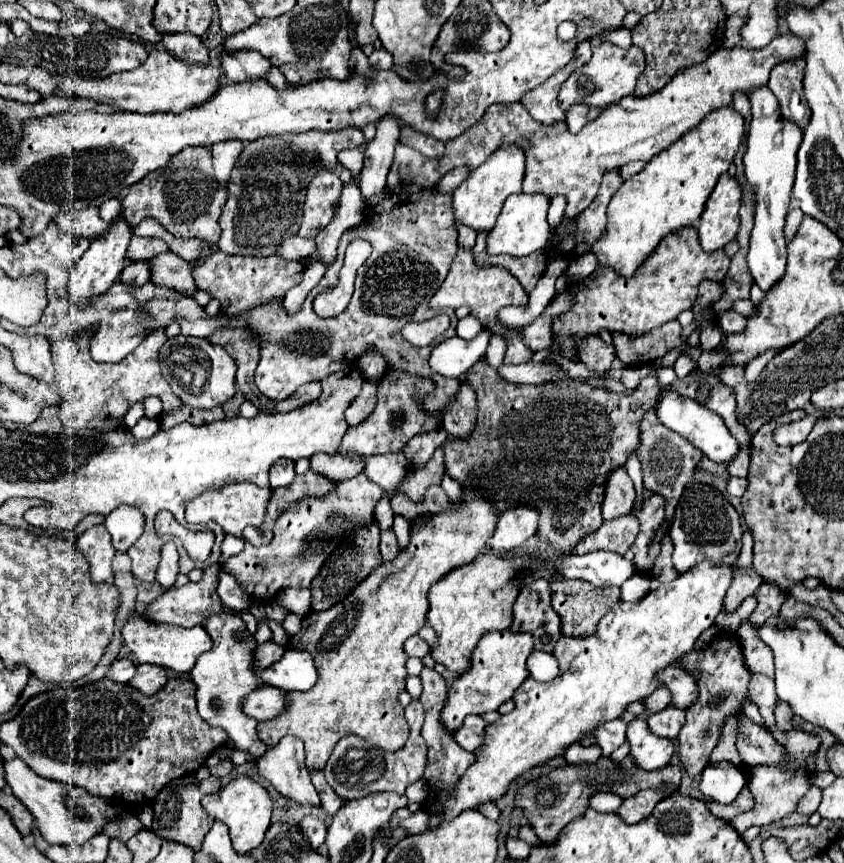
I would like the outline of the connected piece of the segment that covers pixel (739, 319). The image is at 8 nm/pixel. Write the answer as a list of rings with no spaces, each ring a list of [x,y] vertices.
[[[728,309],[728,313],[720,313],[718,317],[718,325],[724,333],[740,333],[746,327],[746,317],[742,317],[740,313],[734,313],[732,309]]]

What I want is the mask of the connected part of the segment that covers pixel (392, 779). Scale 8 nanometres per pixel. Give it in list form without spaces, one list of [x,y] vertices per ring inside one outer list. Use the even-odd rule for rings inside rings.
[[[416,699],[410,701],[410,705],[406,707],[406,721],[410,725],[410,737],[408,737],[406,745],[394,753],[376,749],[374,745],[368,745],[368,741],[364,741],[362,737],[352,735],[352,733],[342,737],[336,743],[336,747],[328,759],[328,765],[324,767],[324,773],[326,773],[326,777],[330,777],[328,783],[342,799],[360,799],[360,797],[366,797],[376,791],[394,791],[398,795],[404,795],[406,787],[422,777],[424,765],[426,765],[426,743],[420,735],[420,729],[424,723],[424,711],[422,711],[420,701],[416,701]]]

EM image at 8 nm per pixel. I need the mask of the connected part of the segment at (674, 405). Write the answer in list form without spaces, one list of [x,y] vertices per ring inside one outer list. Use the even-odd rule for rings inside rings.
[[[664,391],[658,399],[658,407],[656,407],[656,415],[662,421],[662,425],[666,425],[668,429],[680,433],[682,437],[686,437],[694,447],[698,447],[704,455],[708,455],[712,461],[716,463],[726,463],[732,461],[734,455],[738,453],[738,443],[732,437],[732,433],[728,431],[728,427],[724,425],[724,419],[708,409],[704,409],[700,403],[682,397],[680,393],[674,391]]]

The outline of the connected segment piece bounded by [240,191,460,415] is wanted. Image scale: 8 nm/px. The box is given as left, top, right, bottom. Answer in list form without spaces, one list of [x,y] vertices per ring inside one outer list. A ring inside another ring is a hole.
[[[422,191],[422,193],[402,193],[402,195],[390,195],[388,199],[382,199],[378,205],[370,207],[366,213],[366,219],[352,231],[344,233],[338,245],[338,255],[336,259],[328,265],[326,275],[320,279],[320,283],[310,291],[310,295],[304,301],[304,309],[300,309],[294,315],[284,313],[282,309],[282,301],[274,301],[272,305],[262,305],[260,309],[252,309],[248,313],[242,313],[240,317],[246,319],[248,327],[260,335],[260,363],[256,369],[256,385],[258,389],[270,397],[270,399],[286,399],[290,397],[300,385],[308,383],[308,381],[316,381],[316,379],[324,379],[330,373],[336,373],[344,367],[350,367],[356,357],[360,357],[360,353],[368,347],[374,345],[376,349],[380,349],[380,353],[386,353],[388,363],[392,369],[404,369],[408,373],[416,373],[416,375],[426,375],[432,377],[436,381],[436,393],[430,393],[424,401],[426,411],[428,413],[442,413],[446,411],[446,403],[454,397],[454,393],[460,387],[460,379],[446,379],[442,375],[436,375],[430,371],[428,363],[412,363],[414,361],[414,353],[416,347],[410,345],[402,335],[402,327],[408,321],[422,321],[422,319],[430,319],[436,309],[430,307],[430,297],[436,293],[436,289],[440,289],[440,285],[444,283],[450,263],[456,257],[456,229],[454,229],[454,209],[452,209],[452,195],[444,195],[438,191]],[[352,239],[366,239],[372,243],[372,255],[366,259],[366,263],[358,269],[356,275],[356,289],[352,295],[350,305],[336,317],[332,319],[322,319],[314,313],[312,309],[312,301],[314,297],[326,289],[326,285],[336,281],[336,271],[340,269],[340,253],[344,253],[344,249],[348,247],[348,243]]]

